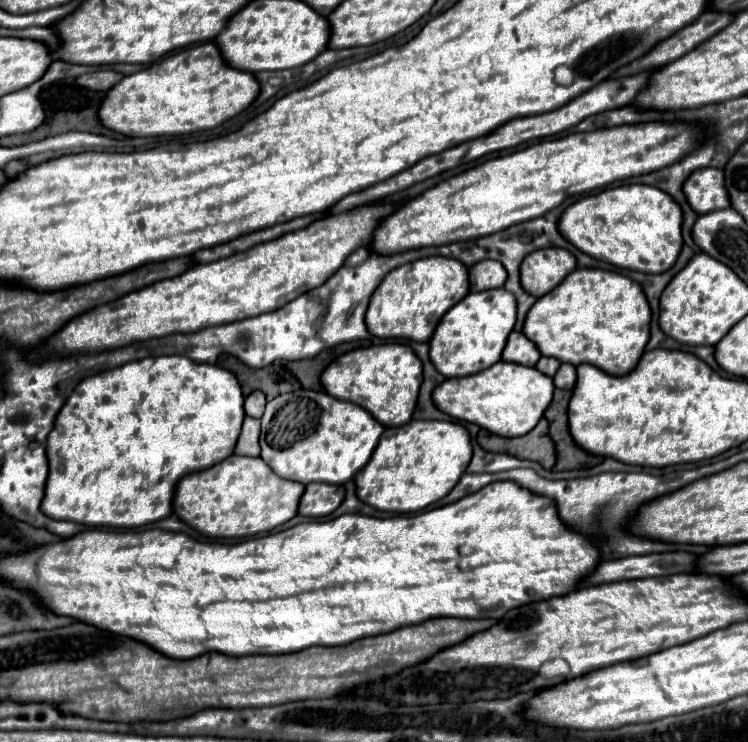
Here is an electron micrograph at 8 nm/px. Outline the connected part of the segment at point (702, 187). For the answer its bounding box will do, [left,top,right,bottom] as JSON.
[683,168,731,214]

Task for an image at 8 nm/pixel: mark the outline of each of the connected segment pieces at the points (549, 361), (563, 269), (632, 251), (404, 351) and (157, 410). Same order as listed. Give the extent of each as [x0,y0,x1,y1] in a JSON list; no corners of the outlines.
[[535,356,559,376],[521,246,575,298],[559,184,683,274],[321,344,423,426],[41,356,245,528]]

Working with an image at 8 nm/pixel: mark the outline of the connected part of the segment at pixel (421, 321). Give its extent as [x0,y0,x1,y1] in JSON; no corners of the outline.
[365,256,469,342]

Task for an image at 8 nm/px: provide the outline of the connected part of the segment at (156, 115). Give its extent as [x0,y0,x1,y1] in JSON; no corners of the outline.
[99,42,261,136]

